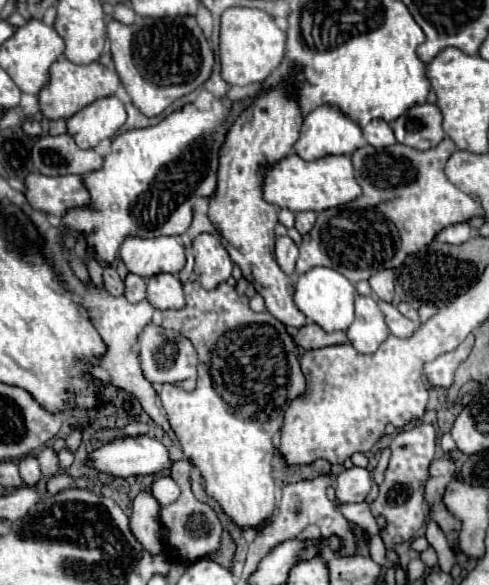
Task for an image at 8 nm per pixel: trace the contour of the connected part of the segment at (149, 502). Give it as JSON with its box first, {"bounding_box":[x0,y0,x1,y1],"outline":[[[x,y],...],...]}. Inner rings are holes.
{"bounding_box":[129,491,163,557],"outline":[[[141,491],[133,501],[133,513],[129,519],[129,527],[133,529],[133,535],[137,537],[137,541],[141,541],[141,545],[145,545],[145,549],[149,549],[149,553],[153,553],[153,557],[161,555],[163,551],[159,527],[155,523],[157,509],[159,507],[151,491]]]}

